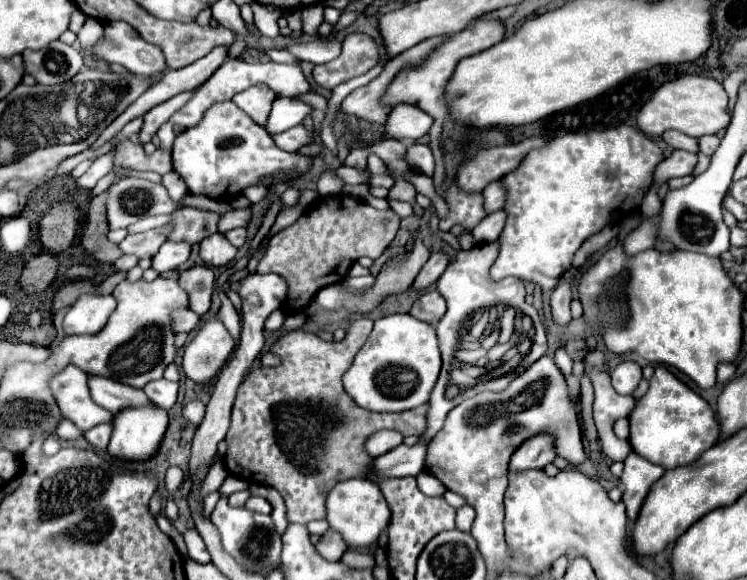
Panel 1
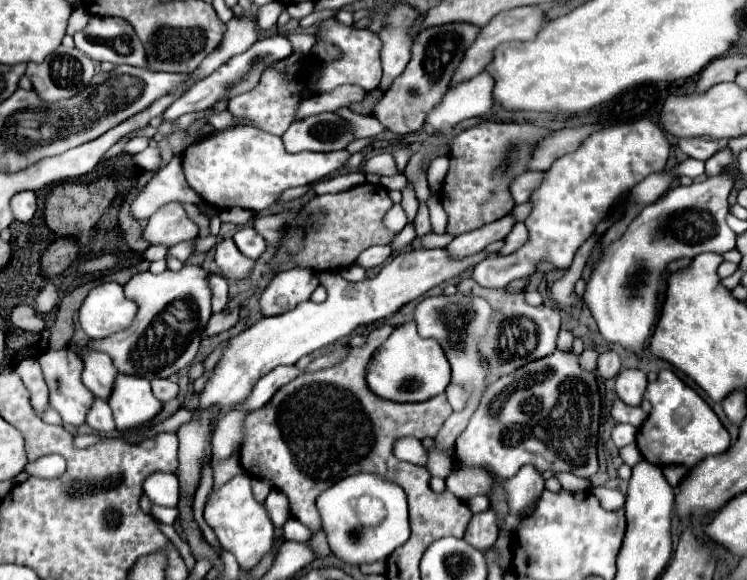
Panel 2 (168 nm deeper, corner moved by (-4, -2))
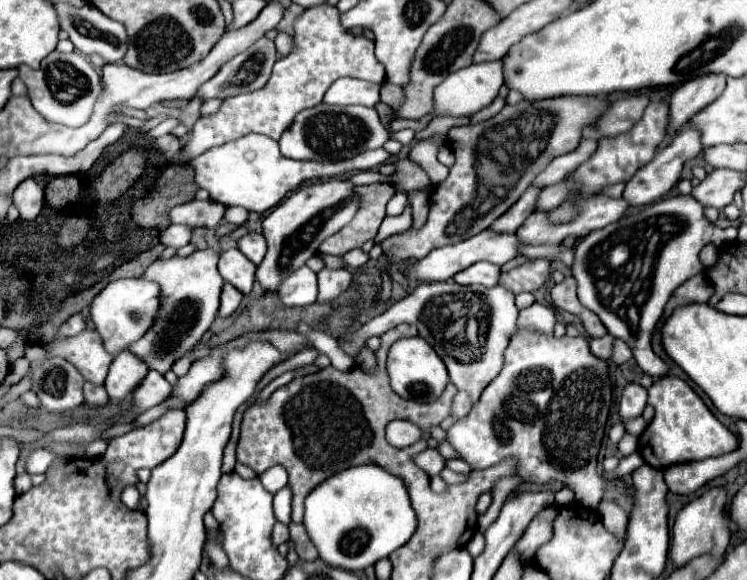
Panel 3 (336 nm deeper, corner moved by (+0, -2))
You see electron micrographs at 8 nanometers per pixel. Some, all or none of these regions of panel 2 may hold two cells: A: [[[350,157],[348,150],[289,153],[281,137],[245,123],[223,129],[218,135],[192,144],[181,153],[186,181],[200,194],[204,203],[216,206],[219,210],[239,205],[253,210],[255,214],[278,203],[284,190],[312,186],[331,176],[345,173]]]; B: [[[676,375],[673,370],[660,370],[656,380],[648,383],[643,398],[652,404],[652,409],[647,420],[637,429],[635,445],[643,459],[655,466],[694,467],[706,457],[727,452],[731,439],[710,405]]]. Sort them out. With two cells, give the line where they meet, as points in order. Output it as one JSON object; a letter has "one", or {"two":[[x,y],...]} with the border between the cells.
{"A":"one","B":"one"}

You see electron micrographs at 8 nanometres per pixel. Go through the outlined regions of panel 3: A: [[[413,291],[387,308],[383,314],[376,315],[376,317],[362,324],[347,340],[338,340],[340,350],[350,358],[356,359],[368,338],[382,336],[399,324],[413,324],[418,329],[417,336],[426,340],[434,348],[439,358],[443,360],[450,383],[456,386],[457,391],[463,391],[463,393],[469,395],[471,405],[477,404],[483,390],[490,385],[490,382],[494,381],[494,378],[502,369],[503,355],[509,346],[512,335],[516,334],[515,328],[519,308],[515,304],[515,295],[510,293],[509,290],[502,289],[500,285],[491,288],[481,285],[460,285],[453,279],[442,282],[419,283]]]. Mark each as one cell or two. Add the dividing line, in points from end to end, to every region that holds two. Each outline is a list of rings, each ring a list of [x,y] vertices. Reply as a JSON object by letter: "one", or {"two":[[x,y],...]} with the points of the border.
{"A":"one"}

